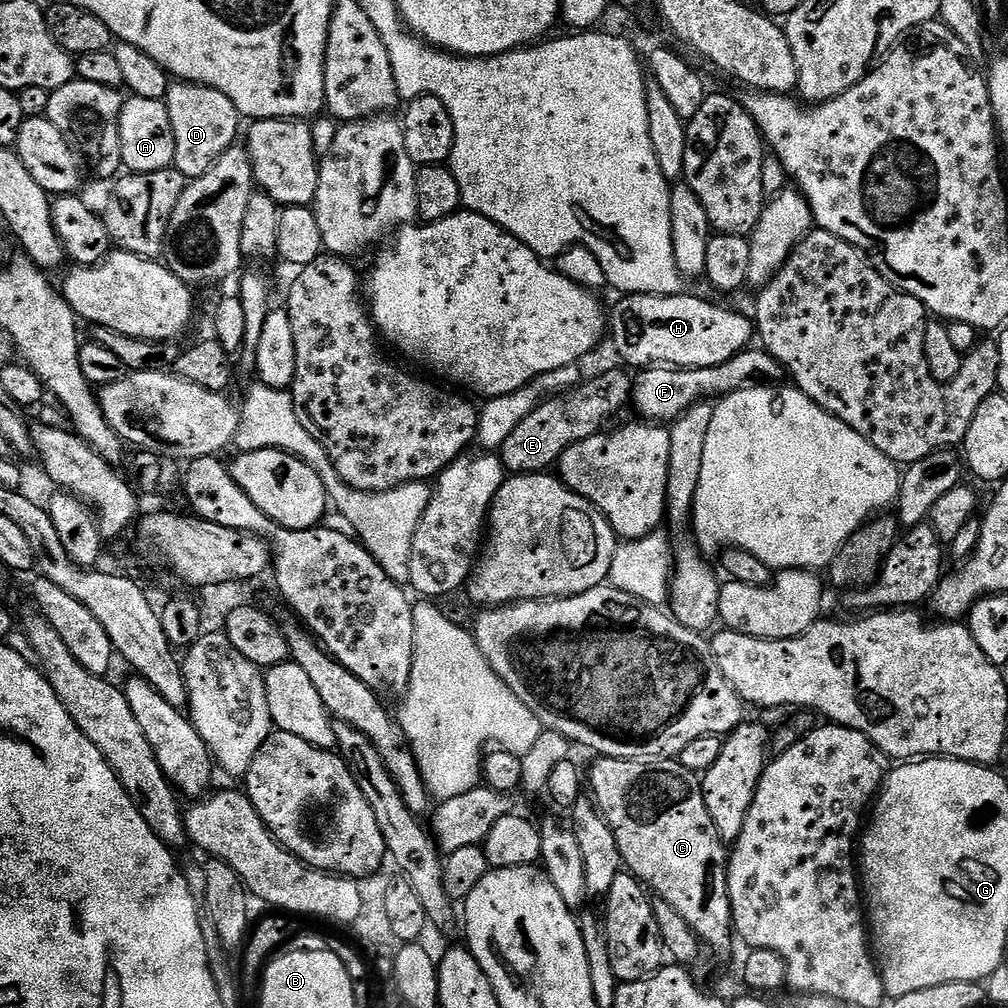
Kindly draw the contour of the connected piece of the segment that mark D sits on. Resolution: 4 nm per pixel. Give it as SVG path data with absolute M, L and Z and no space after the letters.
M187 82L173 83L163 102L168 108L168 125L172 131L174 146L172 163L175 171L189 181L196 180L206 174L206 170L210 170L210 166L223 152L237 143L236 108L221 92Z

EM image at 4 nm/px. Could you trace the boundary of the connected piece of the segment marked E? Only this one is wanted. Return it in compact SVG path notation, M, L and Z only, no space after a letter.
M604 372L601 376L594 377L593 380L586 380L587 379L579 386L565 391L563 393L564 400L556 400L560 398L545 399L525 420L518 422L518 426L514 426L514 431L510 434L510 438L506 438L506 442L498 449L498 455L509 473L547 473L549 469L551 469L548 467L550 467L551 464L553 467L553 465L559 461L561 454L563 454L569 446L597 435L597 433L603 429L600 427L602 427L615 412L622 411L624 403L627 405L631 399L633 377L631 375L627 376L624 372Z

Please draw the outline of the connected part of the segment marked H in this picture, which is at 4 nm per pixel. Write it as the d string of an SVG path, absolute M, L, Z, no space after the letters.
M625 295L610 312L610 340L616 352L636 370L653 366L713 368L745 351L754 340L754 324L740 312L719 308L696 296Z

